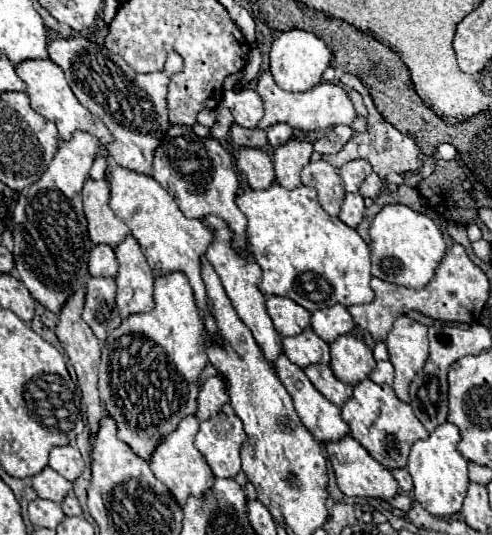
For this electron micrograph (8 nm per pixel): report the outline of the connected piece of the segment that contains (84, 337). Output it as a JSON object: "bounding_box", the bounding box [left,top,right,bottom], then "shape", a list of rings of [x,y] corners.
{"bounding_box":[56,288,102,434],"shape":[[[78,288],[68,300],[66,304],[62,306],[62,310],[58,312],[58,324],[56,324],[56,336],[62,344],[62,348],[66,350],[68,358],[70,358],[70,364],[74,366],[76,370],[76,376],[78,376],[78,388],[82,390],[82,400],[86,404],[86,414],[88,414],[88,420],[90,420],[90,430],[92,434],[96,434],[98,430],[98,422],[102,418],[102,402],[98,398],[98,362],[100,362],[100,340],[94,338],[94,332],[90,330],[90,326],[86,326],[86,322],[82,320],[82,308],[84,308],[84,296],[86,296],[86,290],[84,288]]]}

